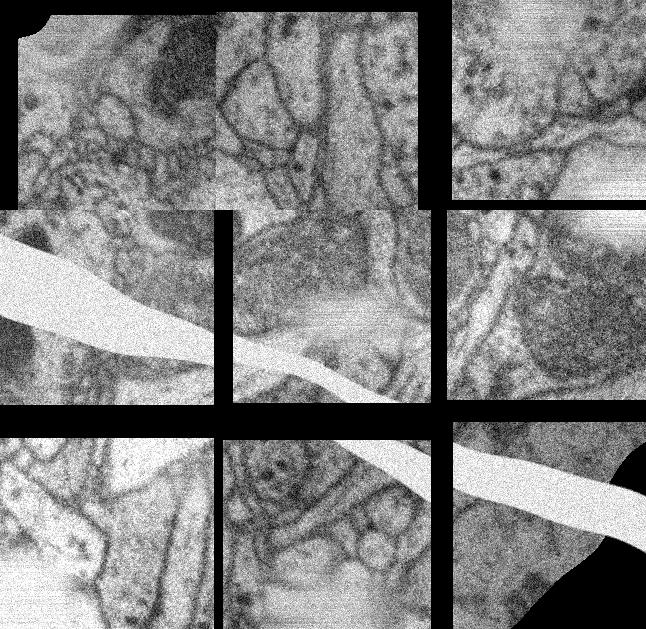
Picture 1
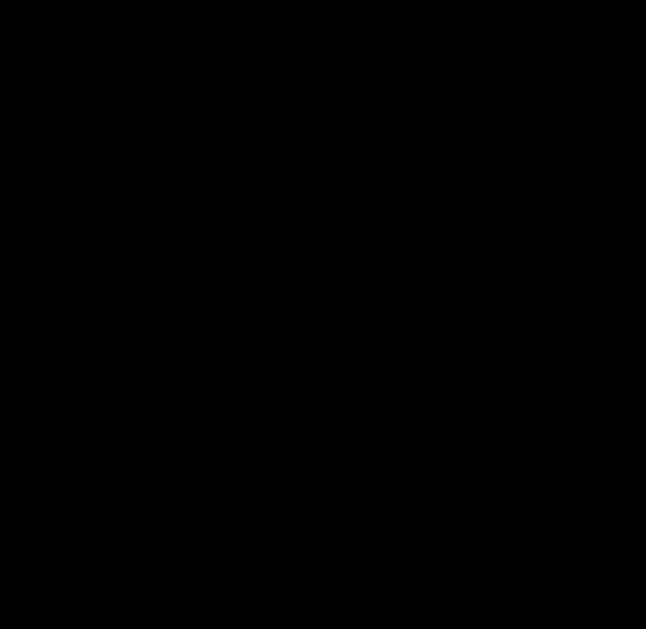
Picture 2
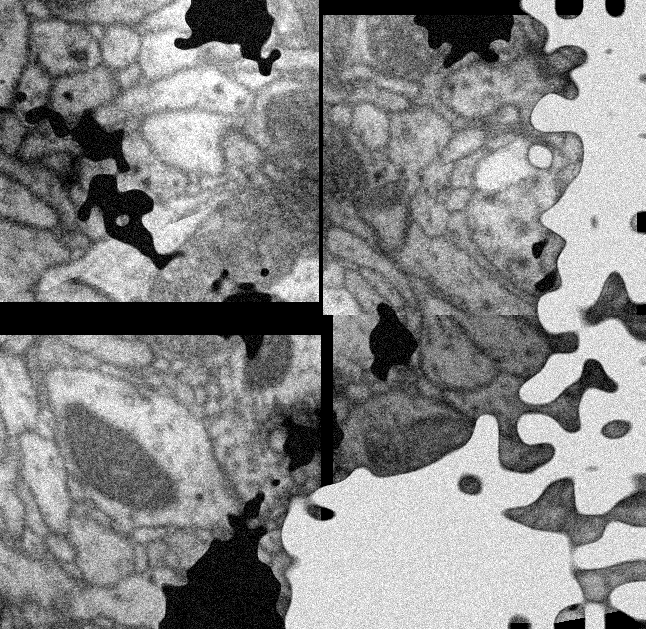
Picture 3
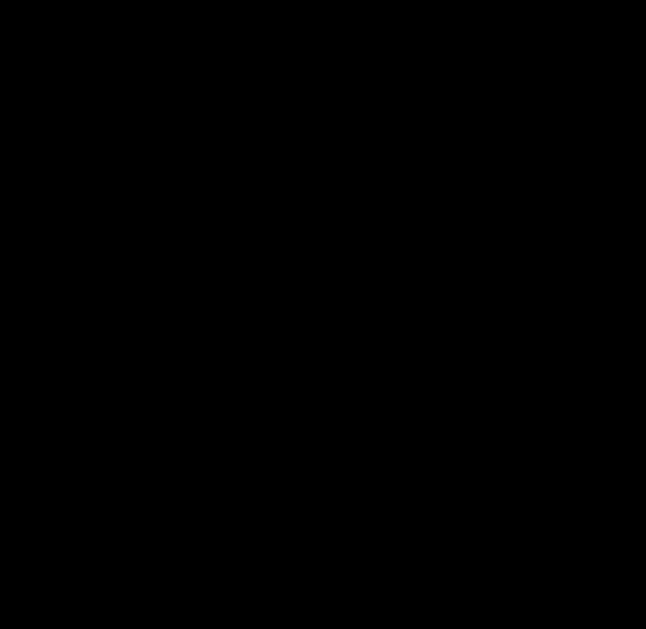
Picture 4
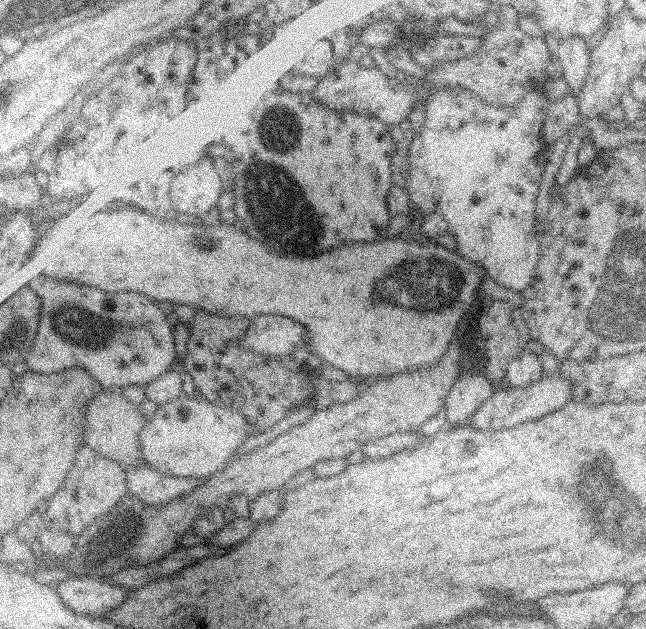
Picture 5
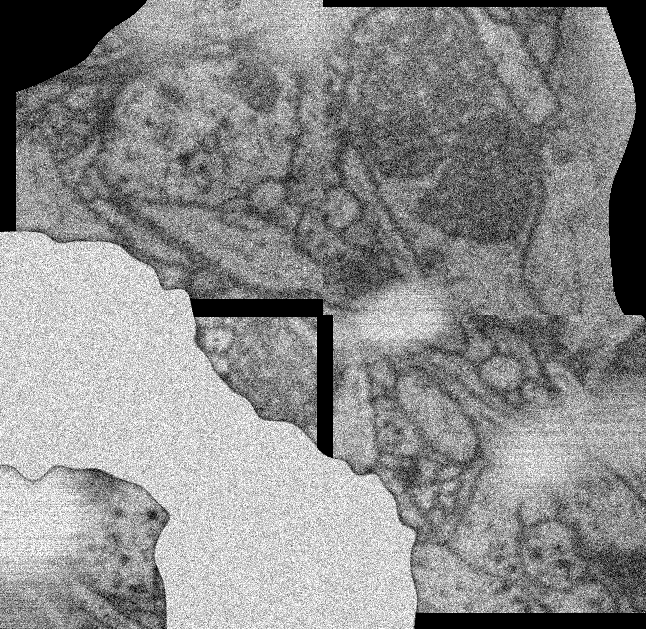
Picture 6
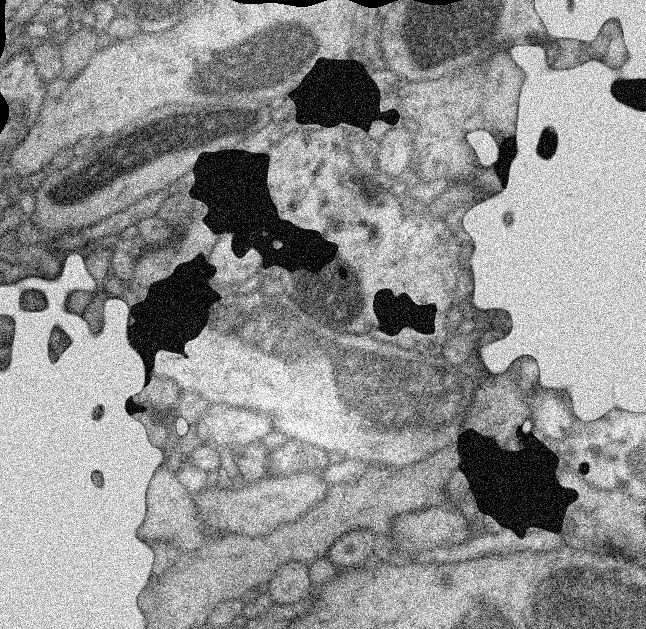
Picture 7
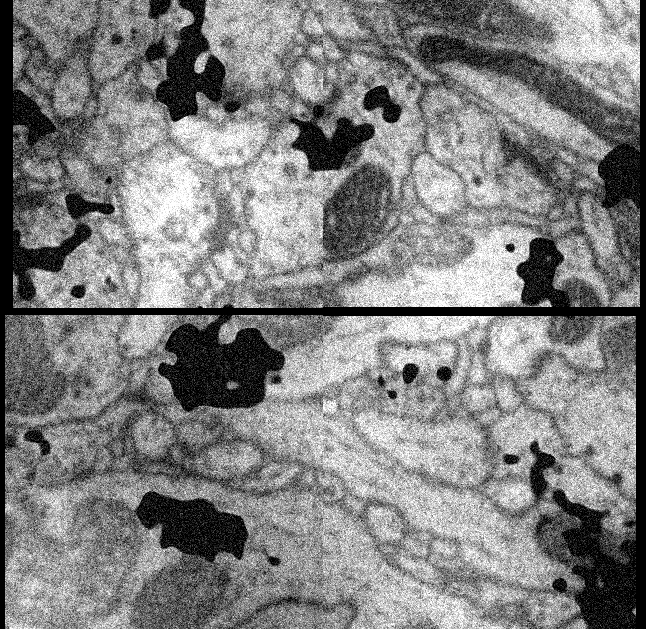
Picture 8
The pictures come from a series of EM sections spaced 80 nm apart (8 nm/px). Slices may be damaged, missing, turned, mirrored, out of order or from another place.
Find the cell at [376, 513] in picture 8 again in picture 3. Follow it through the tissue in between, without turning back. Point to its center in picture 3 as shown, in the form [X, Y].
[161, 53]

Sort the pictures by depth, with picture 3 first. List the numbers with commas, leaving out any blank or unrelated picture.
3, 1, 6, 7, 8, 5

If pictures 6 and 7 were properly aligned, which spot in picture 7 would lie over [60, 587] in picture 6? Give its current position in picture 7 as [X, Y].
[285, 112]

